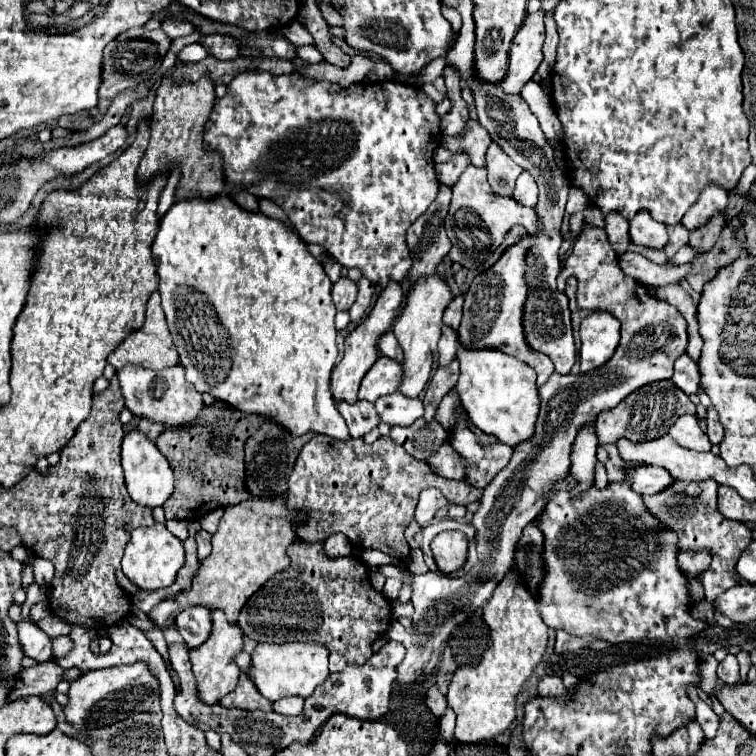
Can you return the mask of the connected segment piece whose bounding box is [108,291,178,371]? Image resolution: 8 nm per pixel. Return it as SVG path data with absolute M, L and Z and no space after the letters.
M152 291L152 293L148 295L146 321L144 321L142 329L130 333L130 335L114 349L114 353L108 355L108 363L112 363L116 369L122 369L124 365L142 365L142 367L148 367L148 369L154 369L154 371L160 371L160 369L164 369L164 367L178 365L178 353L176 353L174 343L172 343L170 329L168 329L168 325L166 325L164 311L162 311L162 307L160 307L160 293L158 293L158 291Z

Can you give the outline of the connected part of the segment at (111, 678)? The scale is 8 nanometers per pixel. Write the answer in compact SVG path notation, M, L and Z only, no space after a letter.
M134 663L122 667L108 667L98 671L86 671L76 681L70 683L68 703L64 705L66 721L72 723L76 731L108 727L112 723L124 721L134 713L148 711L152 701L158 697L158 681L152 677L148 665Z

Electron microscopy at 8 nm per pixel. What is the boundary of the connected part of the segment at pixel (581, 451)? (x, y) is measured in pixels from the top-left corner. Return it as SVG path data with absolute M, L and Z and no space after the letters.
M594 425L584 427L576 441L574 441L574 451L572 451L572 467L570 475L578 479L578 485L572 489L572 493L586 491L594 483L594 465L596 465L596 447L598 439L594 433Z

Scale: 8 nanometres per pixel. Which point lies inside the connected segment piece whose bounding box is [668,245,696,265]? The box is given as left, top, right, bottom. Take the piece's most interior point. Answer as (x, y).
(685, 254)

